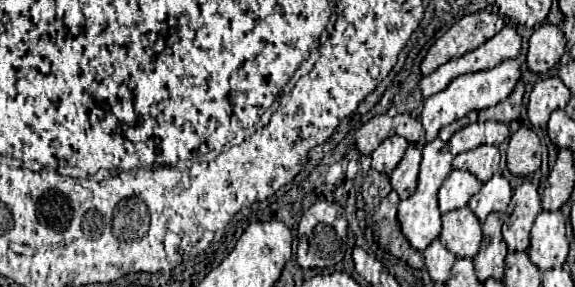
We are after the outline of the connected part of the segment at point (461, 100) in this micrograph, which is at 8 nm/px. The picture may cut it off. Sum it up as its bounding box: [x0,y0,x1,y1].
[420,58,520,142]

